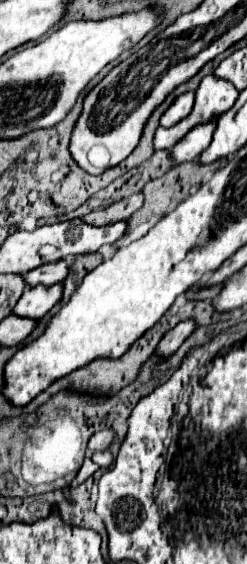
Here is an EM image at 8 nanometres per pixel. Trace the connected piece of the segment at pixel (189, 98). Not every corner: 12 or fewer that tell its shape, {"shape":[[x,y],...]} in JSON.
{"shape":[[186,92],[160,118],[170,128],[184,120],[194,106],[194,92]]}

